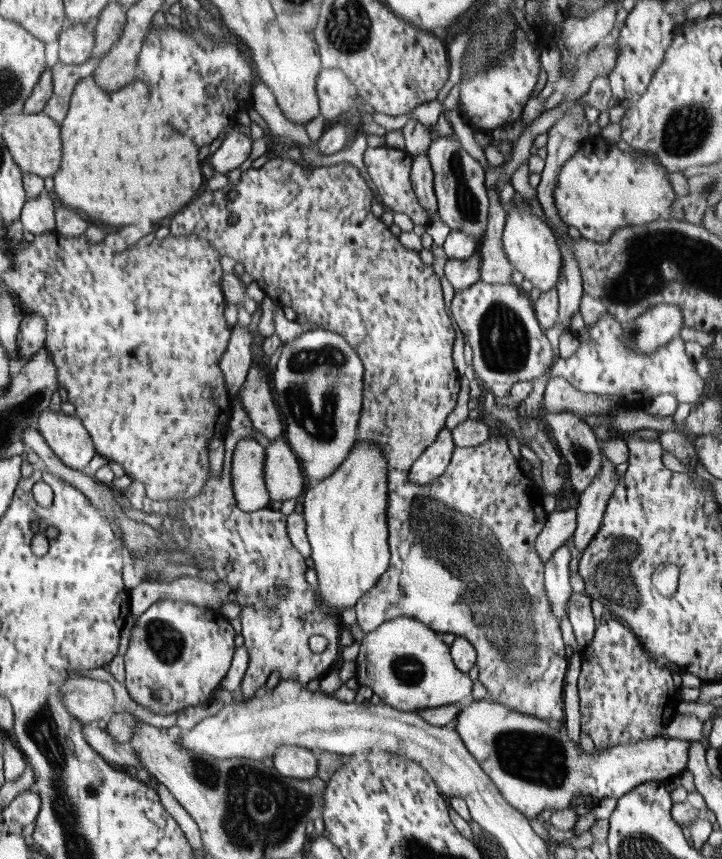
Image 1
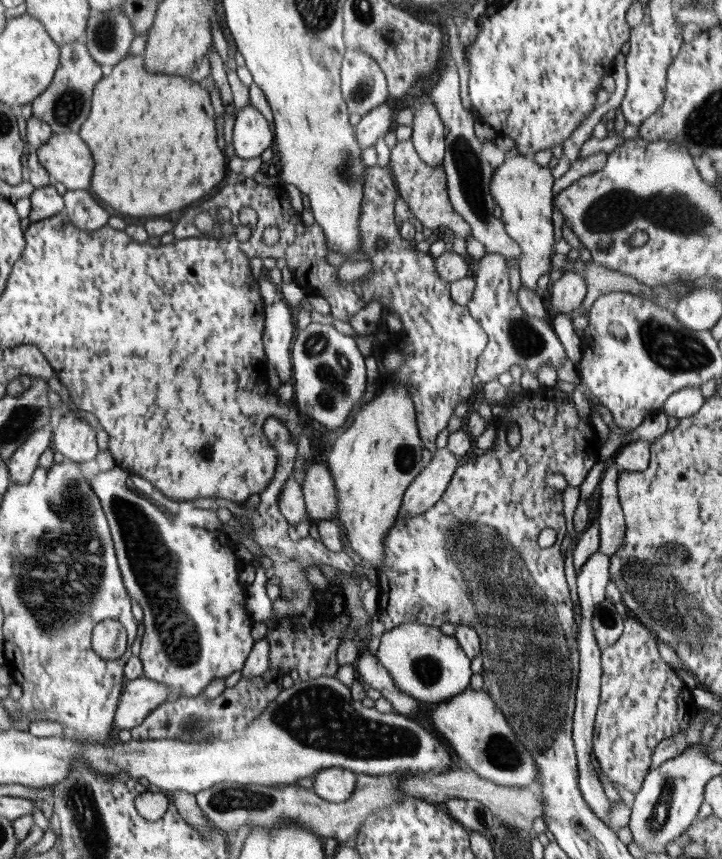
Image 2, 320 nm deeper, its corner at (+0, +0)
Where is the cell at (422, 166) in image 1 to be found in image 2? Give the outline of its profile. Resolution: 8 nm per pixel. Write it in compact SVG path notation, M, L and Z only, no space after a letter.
M428 93L422 94L415 103L411 142L419 157L430 166L443 164L445 155L445 135L447 128L441 114L432 104Z

